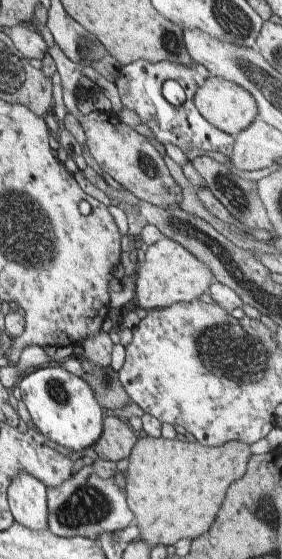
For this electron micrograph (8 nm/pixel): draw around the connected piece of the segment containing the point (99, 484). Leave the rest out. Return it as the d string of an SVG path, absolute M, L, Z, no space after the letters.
M84 466L57 487L47 487L47 529L56 536L72 538L79 536L96 541L102 533L114 533L134 524L134 515L128 508L125 489L120 489L114 479L98 477L92 466Z

